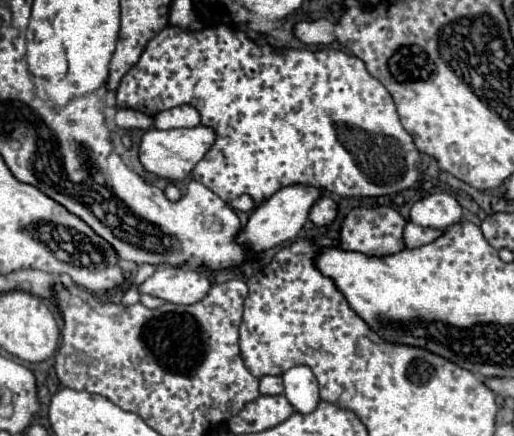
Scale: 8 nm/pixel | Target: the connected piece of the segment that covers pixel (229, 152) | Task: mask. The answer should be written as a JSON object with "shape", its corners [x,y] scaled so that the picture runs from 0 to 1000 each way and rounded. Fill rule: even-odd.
{"shape":[[[321,62],[305,85],[290,94],[282,108],[274,135],[267,140],[263,154],[251,158],[251,167],[235,181],[235,195],[228,204],[228,245],[251,245],[263,255],[274,255],[282,264],[302,264],[309,255],[333,250],[340,241],[375,241],[391,259],[391,282],[403,291],[414,291],[422,300],[422,319],[414,337],[403,346],[403,356],[379,378],[375,388],[375,411],[395,420],[403,433],[422,443],[434,461],[453,461],[457,452],[481,443],[492,452],[500,470],[519,461],[535,438],[558,424],[589,420],[589,424],[613,424],[632,438],[667,447],[667,452],[741,452],[741,447],[768,447],[776,438],[796,433],[804,420],[792,415],[792,351],[807,351],[807,328],[804,314],[784,296],[768,236],[757,218],[757,209],[745,200],[741,186],[733,186],[714,158],[710,144],[671,117],[660,112],[621,112],[621,117],[597,117],[597,112],[531,112],[523,103],[500,103],[492,99],[469,67],[461,62],[403,62],[391,71],[372,71],[372,67],[352,67],[352,62]]]}

